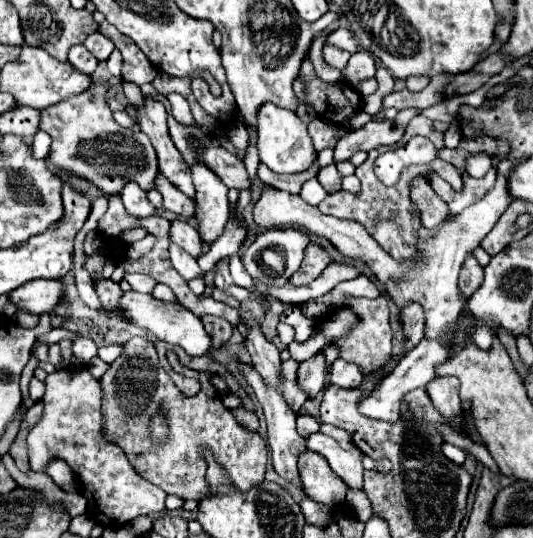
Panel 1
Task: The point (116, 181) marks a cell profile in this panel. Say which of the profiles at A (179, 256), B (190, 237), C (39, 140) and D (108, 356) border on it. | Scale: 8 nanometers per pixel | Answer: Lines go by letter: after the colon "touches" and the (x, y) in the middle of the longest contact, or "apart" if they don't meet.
A: apart
B: apart
C: touches (50, 139)
D: apart

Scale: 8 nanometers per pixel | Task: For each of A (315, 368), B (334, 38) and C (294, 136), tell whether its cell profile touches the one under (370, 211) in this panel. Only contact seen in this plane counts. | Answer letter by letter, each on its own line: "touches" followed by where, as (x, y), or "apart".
A: apart
B: apart
C: apart

